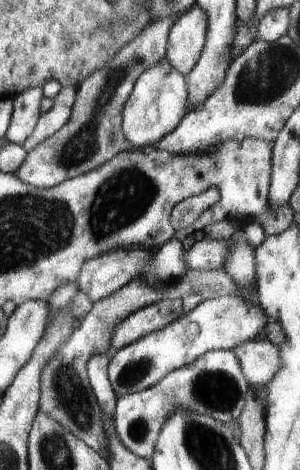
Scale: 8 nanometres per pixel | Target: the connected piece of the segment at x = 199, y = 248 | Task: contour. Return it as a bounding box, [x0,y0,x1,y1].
[184,238,228,271]

